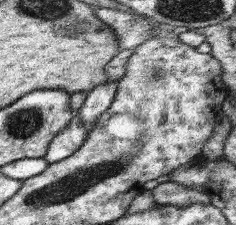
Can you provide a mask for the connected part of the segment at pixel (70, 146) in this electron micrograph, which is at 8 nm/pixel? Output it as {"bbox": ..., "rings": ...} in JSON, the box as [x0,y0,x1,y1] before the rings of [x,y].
{"bbox":[43,113,87,165],"rings":[[[75,113],[75,117],[71,119],[71,123],[55,135],[54,140],[49,144],[46,155],[43,157],[47,161],[47,165],[60,161],[69,157],[76,149],[84,143],[87,131],[83,127],[83,123],[79,120],[79,115]]]}

